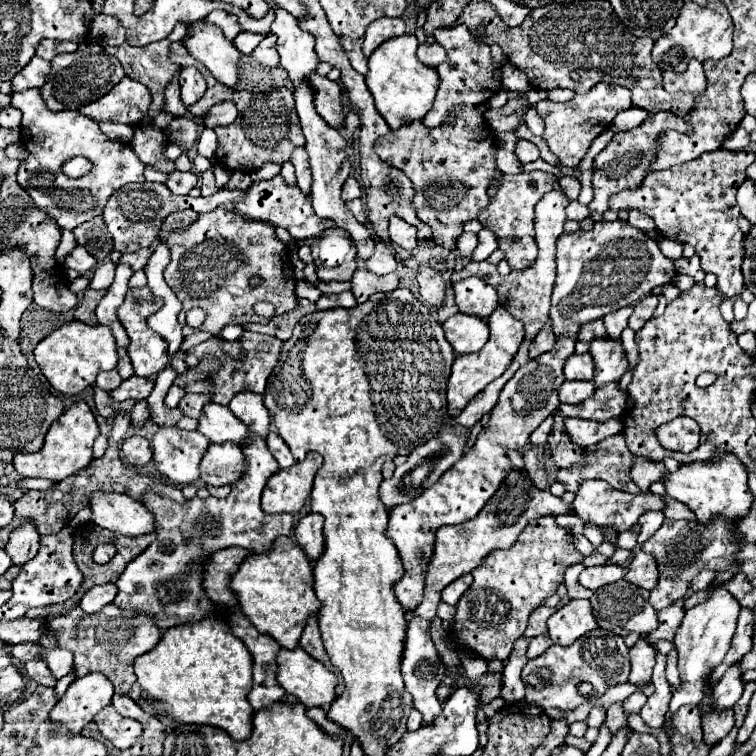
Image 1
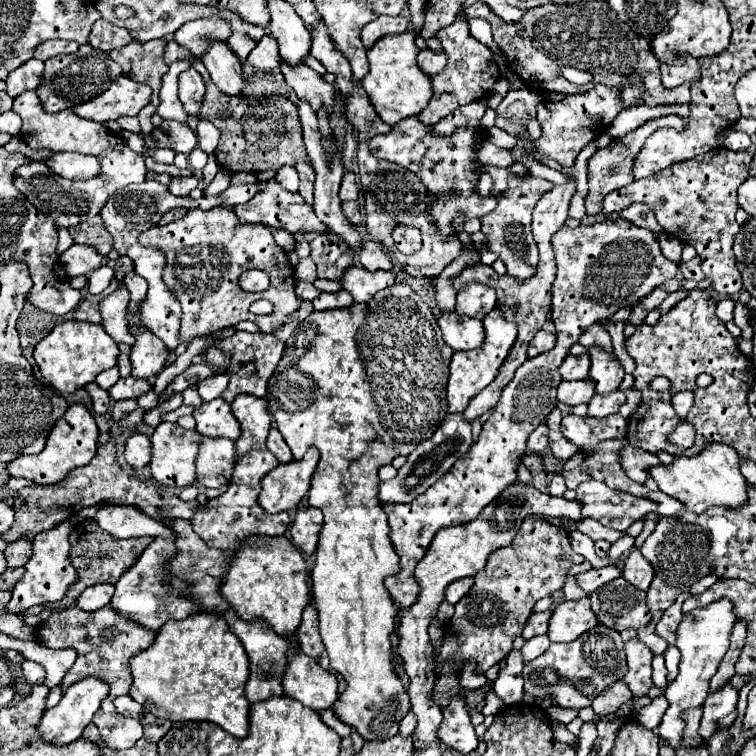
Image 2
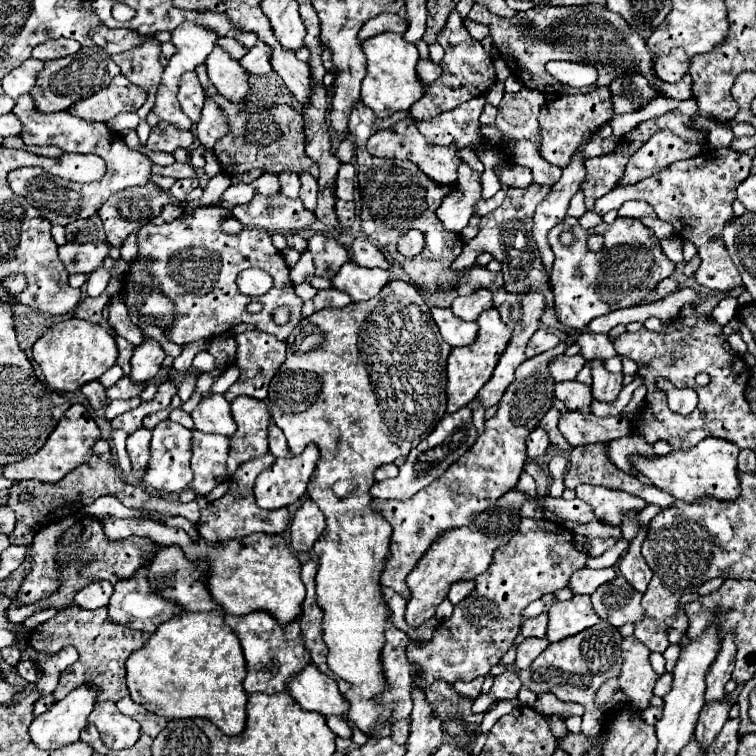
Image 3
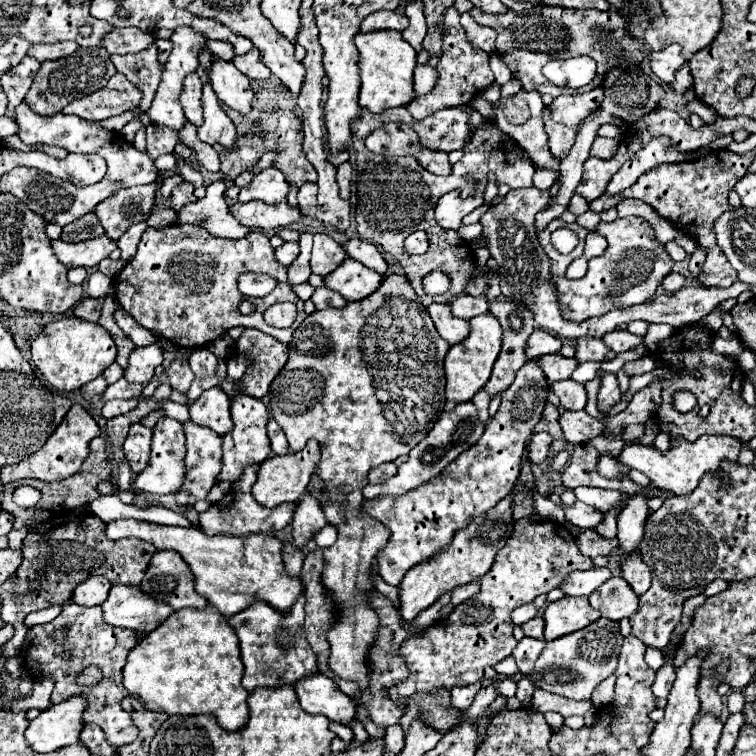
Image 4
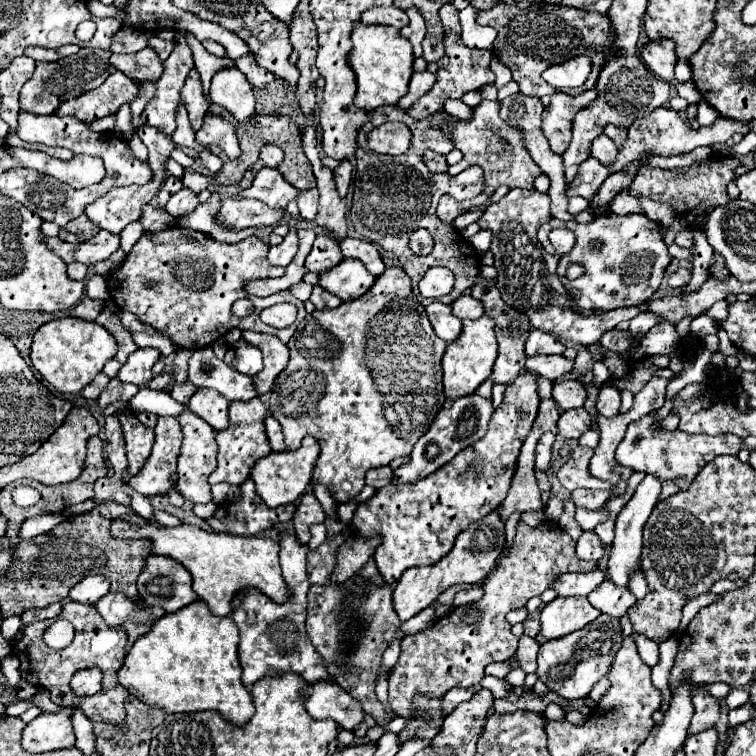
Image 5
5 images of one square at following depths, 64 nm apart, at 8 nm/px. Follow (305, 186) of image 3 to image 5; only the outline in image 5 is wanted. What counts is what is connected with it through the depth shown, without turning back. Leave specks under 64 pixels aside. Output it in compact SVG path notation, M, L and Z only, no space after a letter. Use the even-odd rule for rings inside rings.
M316 188L302 190L302 192L298 194L296 202L298 202L300 216L302 216L304 220L314 220L316 210L318 210L318 190L316 190Z

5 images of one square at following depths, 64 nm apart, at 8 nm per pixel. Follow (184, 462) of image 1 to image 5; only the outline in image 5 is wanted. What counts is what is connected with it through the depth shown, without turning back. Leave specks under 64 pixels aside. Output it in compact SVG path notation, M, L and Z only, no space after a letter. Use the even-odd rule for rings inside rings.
M158 418L158 424L154 428L154 448L144 464L142 472L132 476L128 484L144 494L144 496L156 496L156 494L168 494L170 488L174 488L178 480L178 456L182 446L182 430L176 418Z

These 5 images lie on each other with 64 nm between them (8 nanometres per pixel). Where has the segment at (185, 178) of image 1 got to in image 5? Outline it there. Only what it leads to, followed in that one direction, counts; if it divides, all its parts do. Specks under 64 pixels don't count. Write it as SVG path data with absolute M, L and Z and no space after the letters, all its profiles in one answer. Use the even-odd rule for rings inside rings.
M182 188L180 192L176 192L176 194L168 200L166 210L168 210L174 218L178 218L178 216L190 212L192 208L196 208L196 204L200 204L198 198L196 198L196 194L194 194L190 188Z

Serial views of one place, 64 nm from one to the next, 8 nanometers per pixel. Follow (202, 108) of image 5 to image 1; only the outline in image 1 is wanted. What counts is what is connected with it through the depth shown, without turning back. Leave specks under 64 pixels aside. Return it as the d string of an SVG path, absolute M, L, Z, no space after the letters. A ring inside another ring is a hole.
M190 66L190 68L182 68L180 70L180 76L178 76L178 82L180 82L180 94L182 94L182 102L186 106L192 106L196 104L202 94L206 92L206 80L204 76L200 74L198 68Z

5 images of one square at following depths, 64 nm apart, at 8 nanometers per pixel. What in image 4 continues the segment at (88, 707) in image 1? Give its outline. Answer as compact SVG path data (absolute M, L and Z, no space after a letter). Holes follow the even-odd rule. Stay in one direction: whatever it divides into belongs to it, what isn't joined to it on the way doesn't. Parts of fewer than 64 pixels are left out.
M76 694L60 704L52 704L26 728L26 740L36 752L54 752L62 746L78 742L84 726L82 714L88 702L82 694Z

